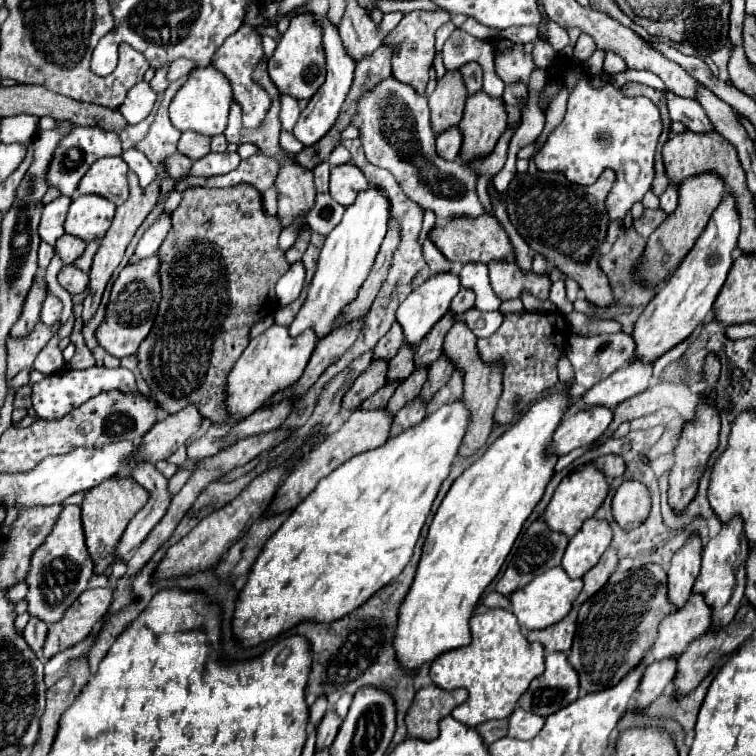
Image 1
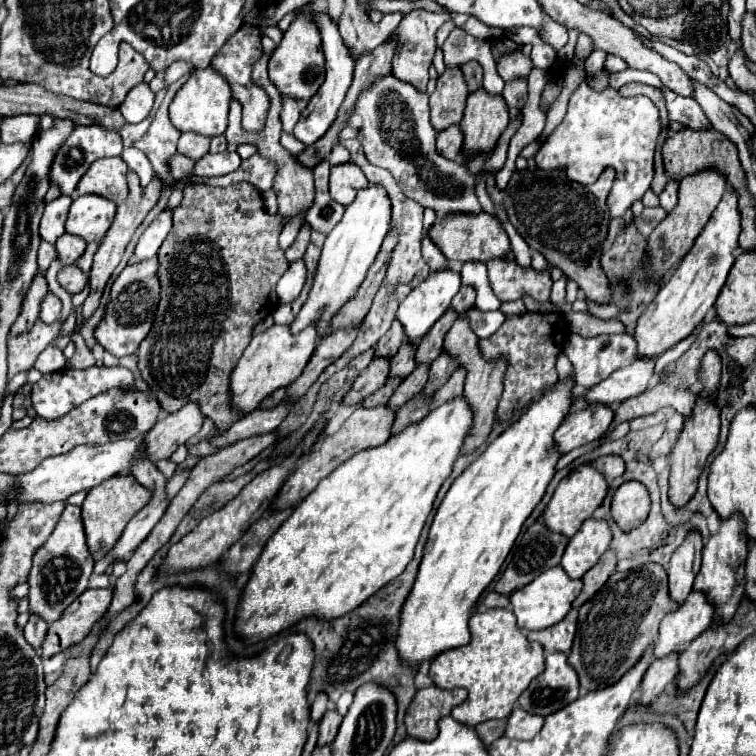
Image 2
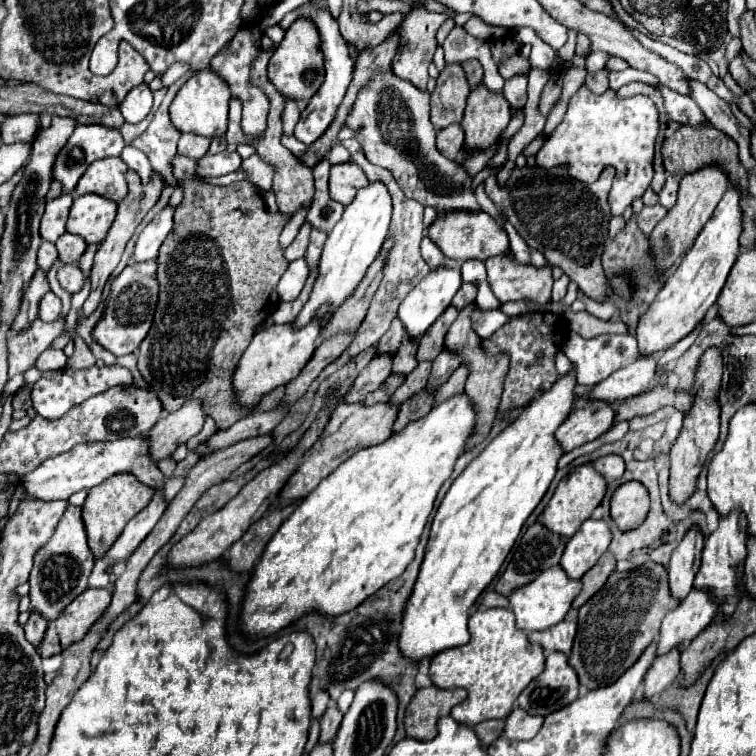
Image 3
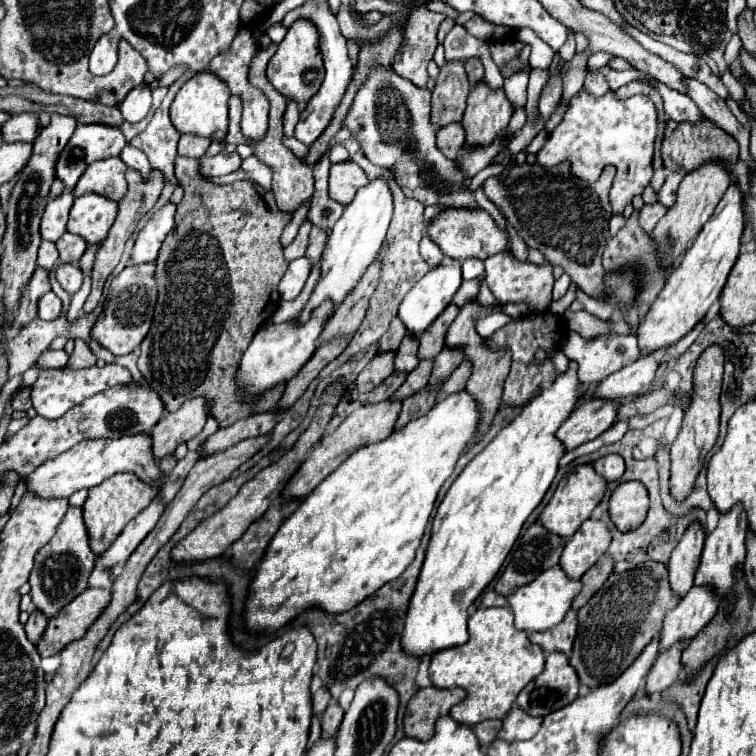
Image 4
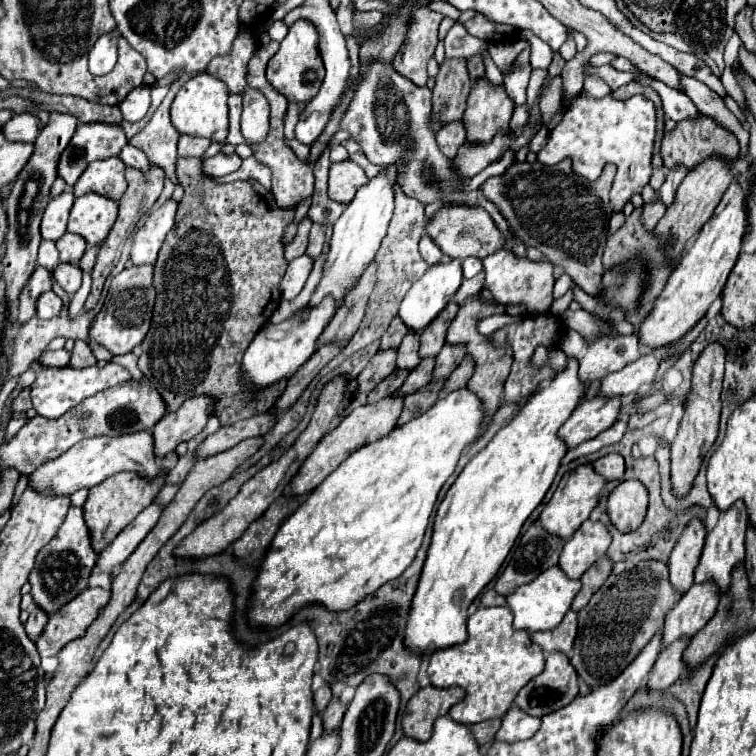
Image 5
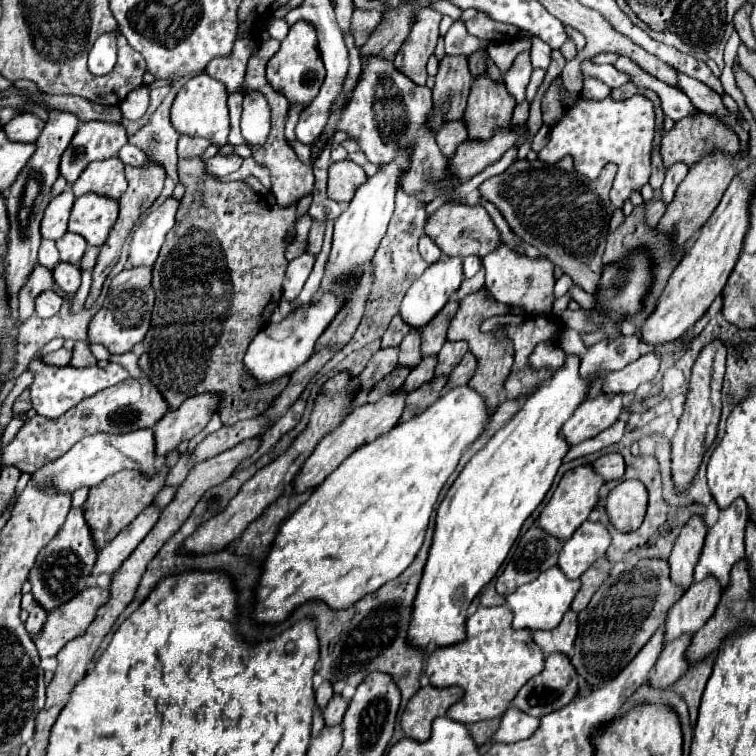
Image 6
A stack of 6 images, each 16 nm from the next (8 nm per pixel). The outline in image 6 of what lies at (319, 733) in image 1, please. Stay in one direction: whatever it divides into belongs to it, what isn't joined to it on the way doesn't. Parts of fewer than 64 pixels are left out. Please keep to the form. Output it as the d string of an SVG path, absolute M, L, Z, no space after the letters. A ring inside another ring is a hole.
M334 696L322 712L324 724L340 724L344 712L346 712L346 702L340 696Z

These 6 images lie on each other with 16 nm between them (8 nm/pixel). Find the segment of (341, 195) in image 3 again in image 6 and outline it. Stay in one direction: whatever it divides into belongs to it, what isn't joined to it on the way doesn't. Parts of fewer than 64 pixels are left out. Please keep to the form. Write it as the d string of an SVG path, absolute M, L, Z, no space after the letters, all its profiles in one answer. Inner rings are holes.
M352 160L334 162L330 164L330 178L328 178L328 196L336 202L348 204L360 184L364 184L368 176L364 170L354 164Z

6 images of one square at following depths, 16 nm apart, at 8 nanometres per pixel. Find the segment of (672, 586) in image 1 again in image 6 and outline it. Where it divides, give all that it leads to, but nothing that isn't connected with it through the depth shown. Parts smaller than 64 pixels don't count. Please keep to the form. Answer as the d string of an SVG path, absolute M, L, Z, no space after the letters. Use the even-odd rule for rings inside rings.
M692 516L688 524L682 528L672 548L672 554L668 558L670 578L682 590L688 590L688 586L692 586L692 574L694 574L696 560L700 558L702 552L704 536L706 536L704 520L700 516Z

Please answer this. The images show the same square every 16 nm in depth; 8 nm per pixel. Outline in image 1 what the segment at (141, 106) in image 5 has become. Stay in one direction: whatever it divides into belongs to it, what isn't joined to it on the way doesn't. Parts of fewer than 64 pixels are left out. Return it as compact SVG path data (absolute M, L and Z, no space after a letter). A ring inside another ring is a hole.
M142 80L128 90L126 100L120 106L120 112L130 124L138 124L152 112L156 98L158 98L158 94L150 88L150 84L146 80Z

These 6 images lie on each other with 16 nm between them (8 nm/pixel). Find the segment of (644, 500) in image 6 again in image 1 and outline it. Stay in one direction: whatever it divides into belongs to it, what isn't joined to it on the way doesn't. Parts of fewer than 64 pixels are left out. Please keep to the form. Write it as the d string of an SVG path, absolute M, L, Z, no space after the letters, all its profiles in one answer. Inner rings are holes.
M624 480L614 498L612 514L622 530L638 528L650 514L650 492L638 480Z

